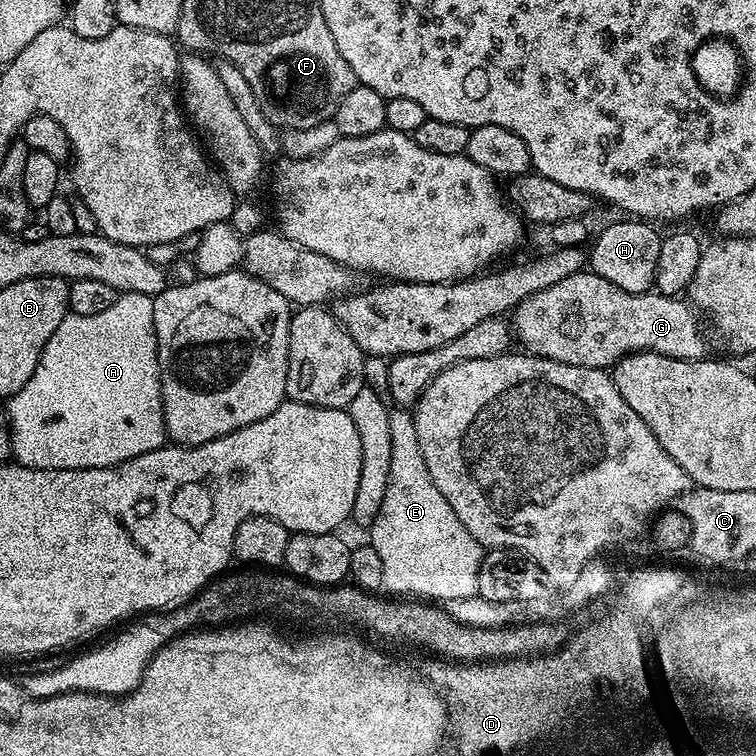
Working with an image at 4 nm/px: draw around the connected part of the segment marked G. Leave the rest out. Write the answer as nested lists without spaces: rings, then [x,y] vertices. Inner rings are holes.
[[[591,270],[570,274],[570,278],[562,278],[562,282],[554,282],[554,286],[526,298],[514,309],[515,316],[515,339],[519,343],[521,340],[531,355],[545,356],[548,360],[566,362],[570,366],[608,370],[624,356],[632,356],[635,352],[657,352],[679,360],[703,360],[706,356],[701,317],[687,299],[679,295],[666,296],[657,290],[622,290],[622,286],[614,286],[614,282]]]

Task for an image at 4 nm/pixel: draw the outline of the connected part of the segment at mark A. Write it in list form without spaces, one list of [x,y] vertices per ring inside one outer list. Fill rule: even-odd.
[[[122,292],[117,295],[114,306],[101,310],[99,314],[74,314],[69,312],[58,322],[58,330],[50,334],[44,343],[42,358],[30,374],[30,382],[22,386],[13,396],[7,397],[8,424],[12,428],[12,456],[15,463],[27,468],[112,468],[116,464],[126,462],[130,458],[138,458],[138,454],[153,452],[165,447],[164,403],[160,389],[160,367],[156,353],[156,331],[154,330],[154,299],[146,294]]]

